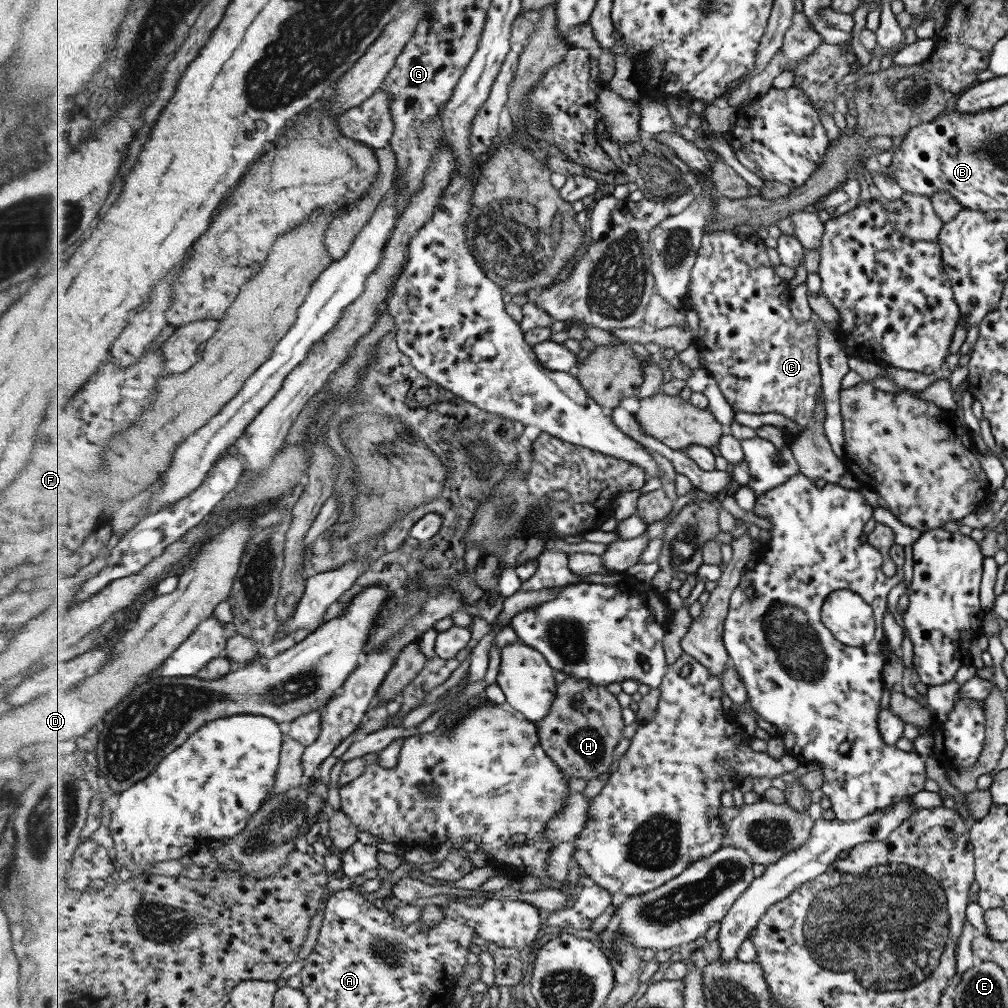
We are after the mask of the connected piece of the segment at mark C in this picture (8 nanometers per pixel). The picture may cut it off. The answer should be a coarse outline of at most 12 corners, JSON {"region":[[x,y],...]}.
{"region":[[706,233],[688,304],[737,412],[816,423],[817,320],[768,246]]}

